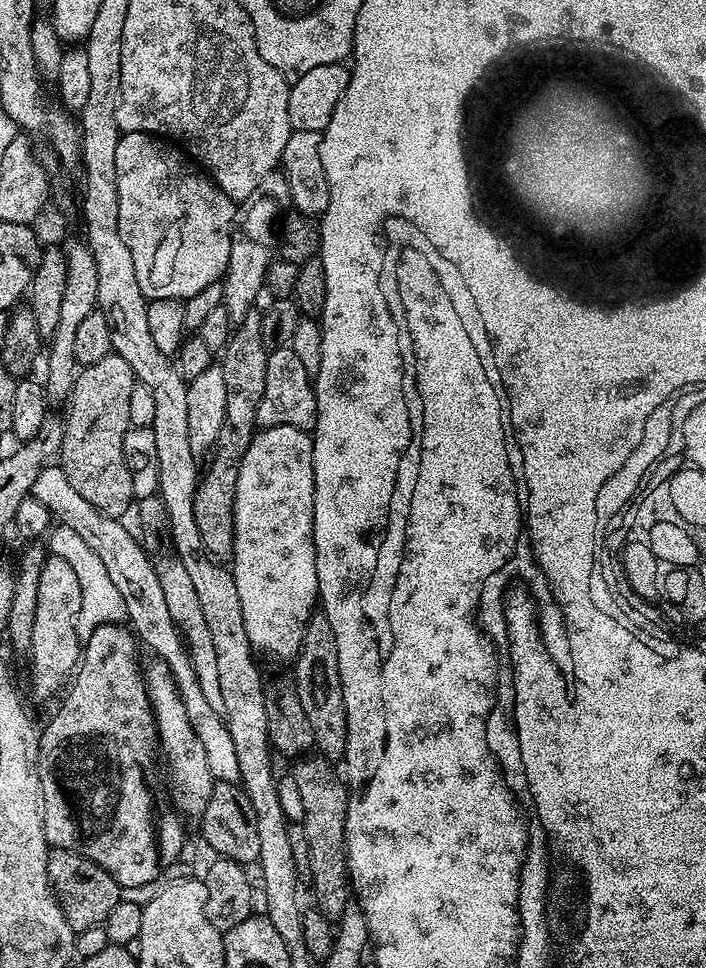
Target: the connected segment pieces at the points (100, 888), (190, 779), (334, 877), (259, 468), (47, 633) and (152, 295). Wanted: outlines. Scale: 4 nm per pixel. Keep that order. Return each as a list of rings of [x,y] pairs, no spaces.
[[[52,848],[48,853],[48,877],[52,883],[52,891],[55,892],[60,902],[60,909],[66,914],[73,930],[80,928],[98,929],[110,916],[110,912],[122,901],[121,886],[102,870],[90,858],[86,858],[77,852]]]
[[[155,658],[143,665],[144,685],[148,691],[148,701],[152,707],[152,716],[156,719],[156,740],[158,748],[164,751],[168,759],[168,772],[172,775],[172,800],[175,811],[185,817],[199,818],[204,815],[206,802],[210,802],[212,785],[210,766],[206,762],[206,749],[198,742],[198,734],[194,734],[194,726],[190,726],[190,718],[186,714],[186,706],[182,706],[182,698],[176,689],[174,678],[166,666],[166,662]]]
[[[319,754],[309,755],[295,761],[292,768],[292,780],[297,784],[300,795],[300,808],[304,811],[302,823],[304,837],[310,845],[310,866],[307,875],[312,876],[312,892],[316,895],[315,907],[323,916],[339,918],[350,901],[350,881],[348,879],[348,855],[344,849],[344,831],[346,830],[346,810],[348,794],[345,781],[335,772],[333,761]]]
[[[294,426],[260,428],[238,470],[230,571],[234,586],[238,586],[242,618],[246,618],[246,638],[250,638],[253,649],[288,662],[295,661],[304,641],[304,627],[318,608],[318,574],[312,537],[315,489],[312,436]]]
[[[49,555],[38,577],[38,614],[34,614],[34,638],[32,639],[32,688],[36,692],[52,692],[56,687],[67,685],[75,673],[82,655],[82,640],[76,634],[75,620],[82,603],[81,587],[73,567],[62,557]]]
[[[125,132],[118,142],[118,234],[130,250],[144,299],[189,300],[223,277],[230,262],[237,205],[179,147],[149,132]]]

